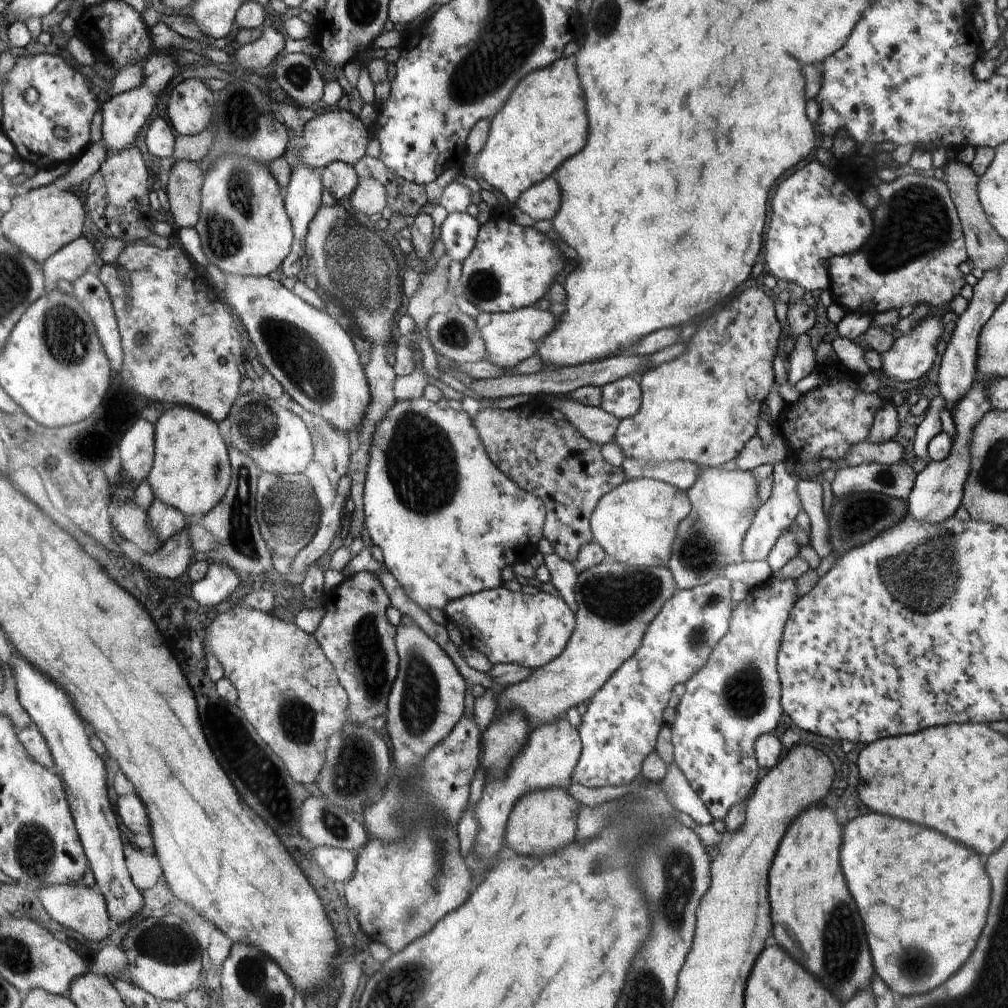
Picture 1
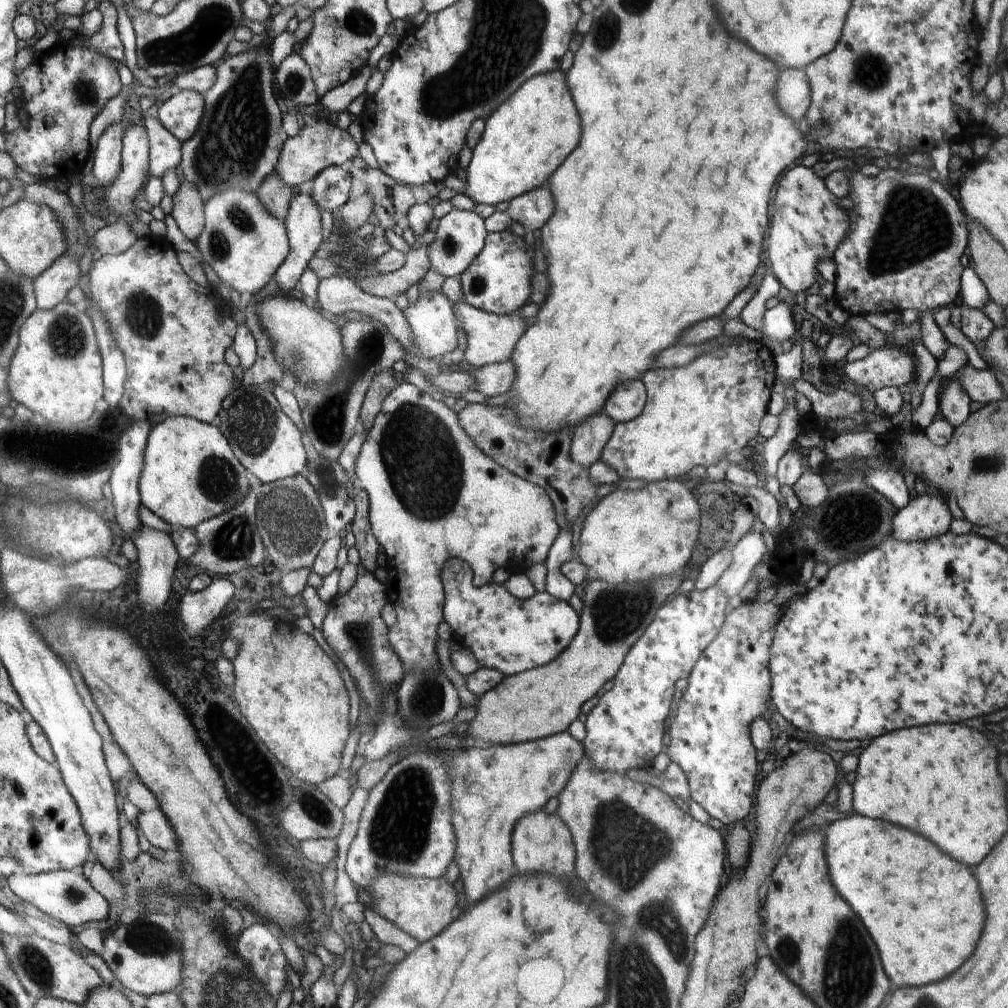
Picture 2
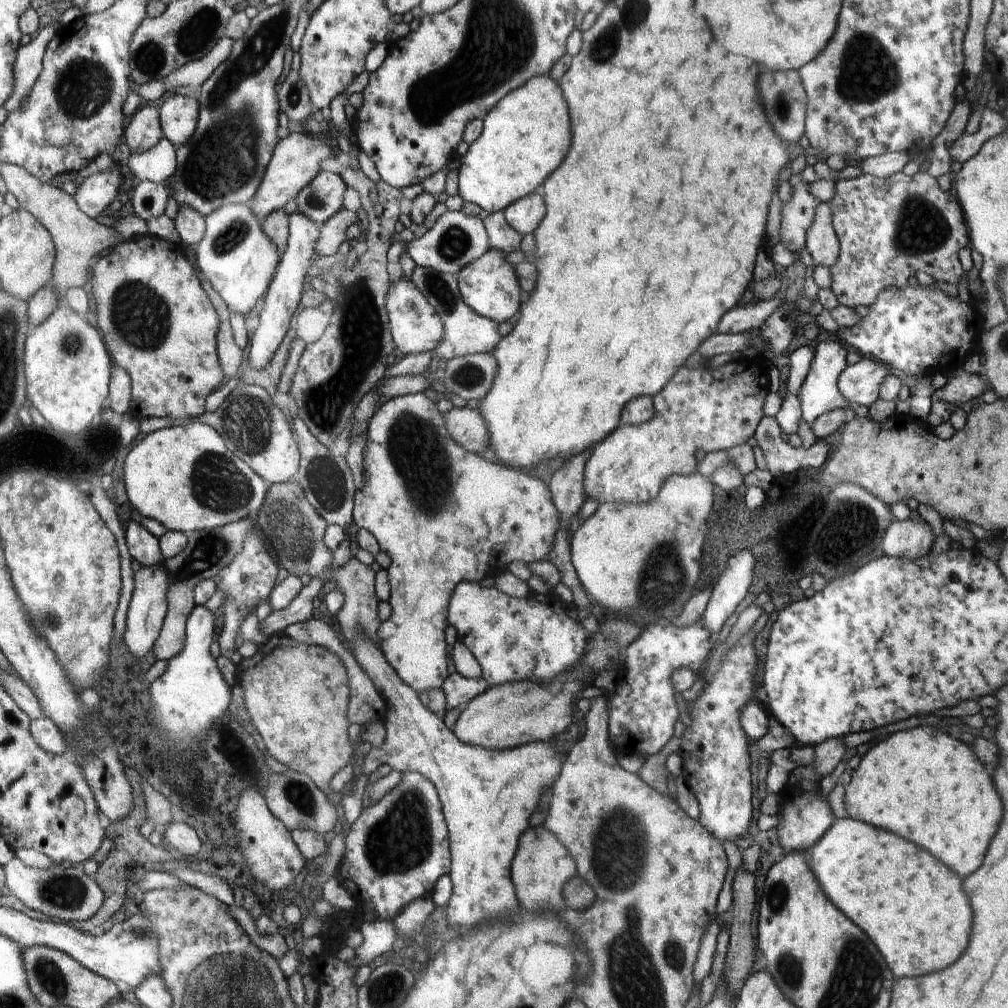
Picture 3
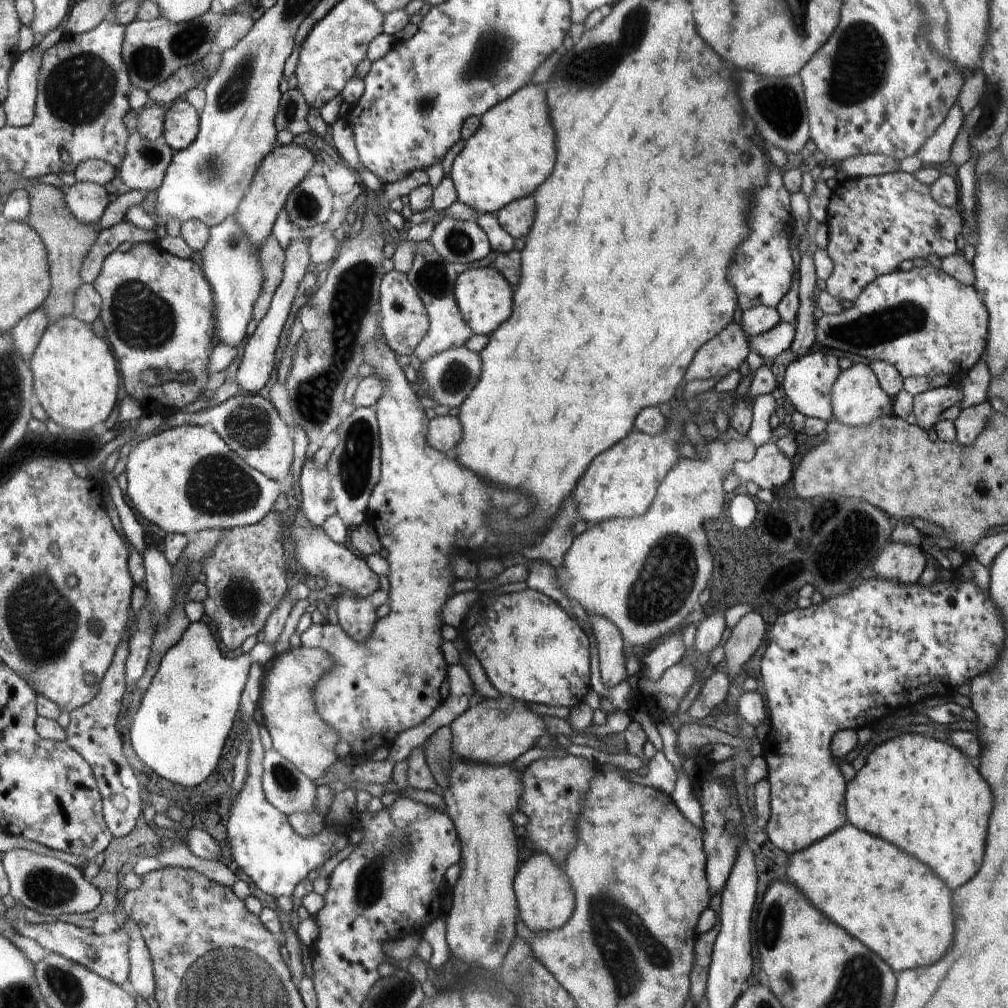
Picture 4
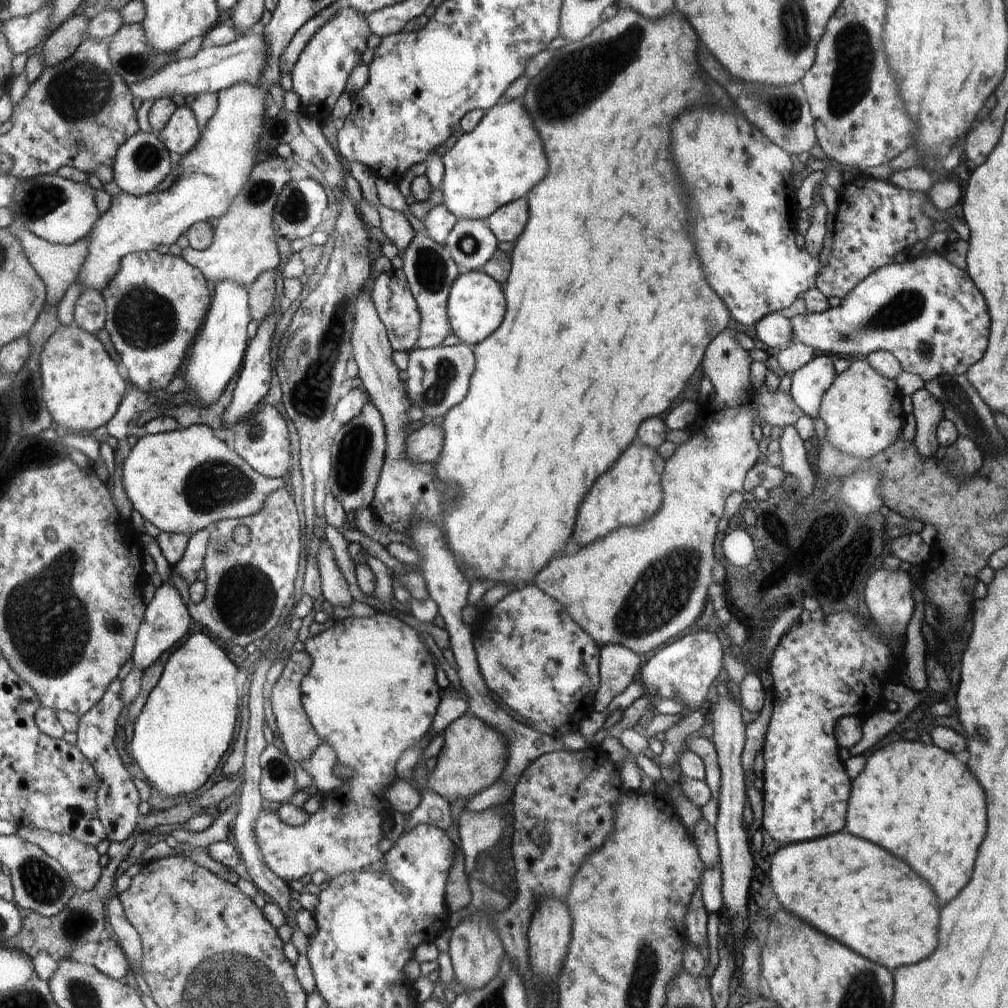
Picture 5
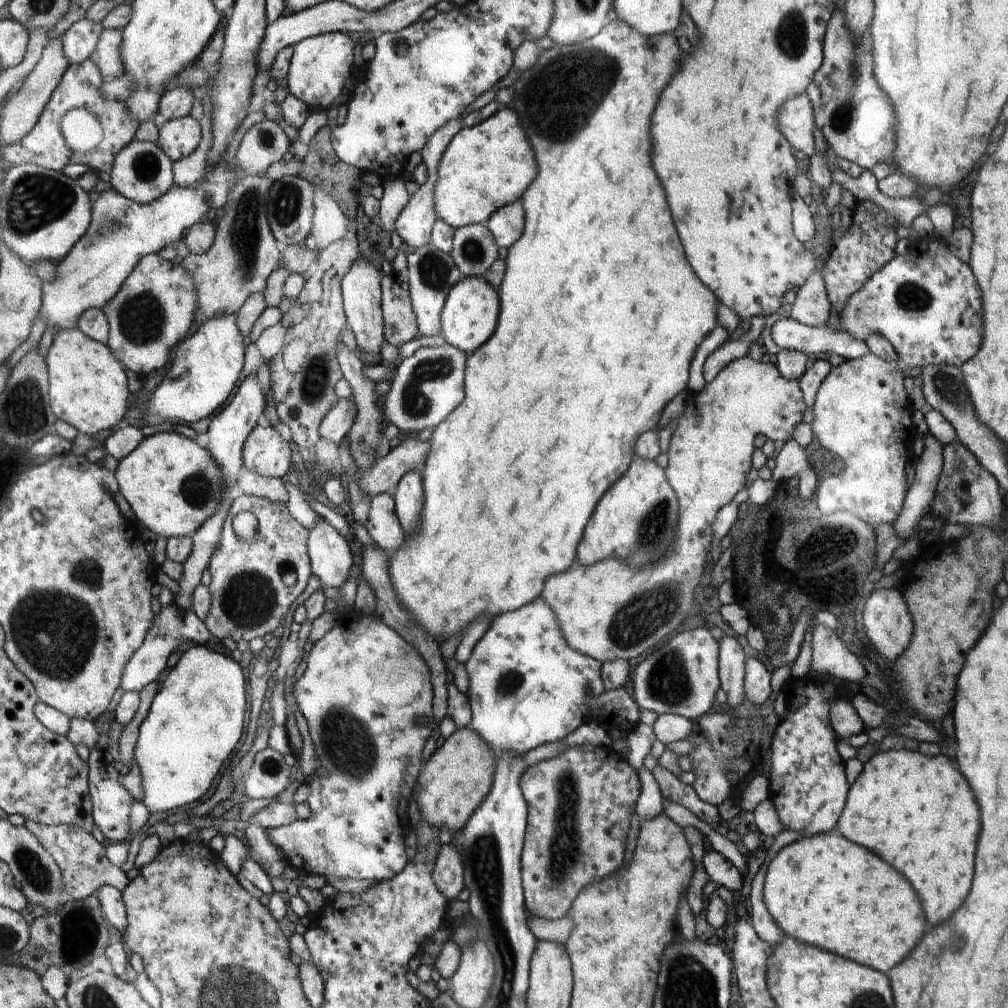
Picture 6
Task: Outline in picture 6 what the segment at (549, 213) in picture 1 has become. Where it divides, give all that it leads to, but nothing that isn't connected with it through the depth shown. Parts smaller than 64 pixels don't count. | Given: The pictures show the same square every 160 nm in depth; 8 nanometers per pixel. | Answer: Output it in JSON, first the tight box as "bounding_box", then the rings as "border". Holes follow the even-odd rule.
{"bounding_box":[486,199,525,249],"border":[[[521,199],[499,208],[486,222],[495,243],[508,249],[523,235],[524,225],[525,210]]]}

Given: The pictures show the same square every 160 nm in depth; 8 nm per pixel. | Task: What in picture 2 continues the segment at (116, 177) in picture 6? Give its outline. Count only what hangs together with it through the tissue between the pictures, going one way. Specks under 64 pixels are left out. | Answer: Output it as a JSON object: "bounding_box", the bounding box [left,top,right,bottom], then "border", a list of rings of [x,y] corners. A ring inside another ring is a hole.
{"bounding_box":[144,118,180,178],"border":[[[158,118],[144,120],[147,136],[149,137],[149,174],[162,178],[168,168],[180,164],[180,142]]]}

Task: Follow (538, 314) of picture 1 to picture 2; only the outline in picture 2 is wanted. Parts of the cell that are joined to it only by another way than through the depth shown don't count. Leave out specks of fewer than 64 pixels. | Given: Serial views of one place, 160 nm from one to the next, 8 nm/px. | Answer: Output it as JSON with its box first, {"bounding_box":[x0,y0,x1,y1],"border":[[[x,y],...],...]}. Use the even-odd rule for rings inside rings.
{"bounding_box":[453,301,526,368],"border":[[[465,301],[453,306],[454,314],[461,324],[462,348],[464,348],[464,362],[471,368],[480,368],[486,365],[500,364],[511,360],[511,356],[520,336],[526,332],[526,320],[520,318],[520,314],[514,312],[510,315],[495,315],[482,309],[477,309]]]}

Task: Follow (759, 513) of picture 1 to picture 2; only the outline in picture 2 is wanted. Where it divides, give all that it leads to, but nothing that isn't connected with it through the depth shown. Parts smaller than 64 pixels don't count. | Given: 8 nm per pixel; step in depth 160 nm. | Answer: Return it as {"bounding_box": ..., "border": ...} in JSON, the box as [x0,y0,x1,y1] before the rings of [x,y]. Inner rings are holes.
{"bounding_box":[716,528,766,598],"border":[[[754,528],[738,541],[733,548],[731,566],[722,573],[722,576],[719,576],[716,582],[729,598],[738,595],[752,576],[753,568],[763,560],[762,554],[766,552],[766,546],[760,532],[762,528]]]}

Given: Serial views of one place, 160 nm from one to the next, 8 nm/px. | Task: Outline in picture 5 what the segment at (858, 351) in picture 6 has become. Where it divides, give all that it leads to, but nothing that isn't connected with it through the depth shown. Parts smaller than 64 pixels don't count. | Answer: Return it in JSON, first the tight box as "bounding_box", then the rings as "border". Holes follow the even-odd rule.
{"bounding_box":[755,311,794,348],"border":[[[779,311],[768,313],[755,327],[756,336],[770,348],[782,348],[794,342],[790,319]]]}

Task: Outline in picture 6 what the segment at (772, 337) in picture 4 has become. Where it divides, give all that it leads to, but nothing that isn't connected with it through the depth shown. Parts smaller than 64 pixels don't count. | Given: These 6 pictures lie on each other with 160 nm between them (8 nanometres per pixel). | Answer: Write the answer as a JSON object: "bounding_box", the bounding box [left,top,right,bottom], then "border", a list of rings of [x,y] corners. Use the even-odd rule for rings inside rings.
{"bounding_box":[837,236,982,369],"border":[[[930,236],[922,240],[922,250],[914,248],[907,255],[894,255],[850,296],[839,314],[837,330],[864,342],[870,335],[883,336],[892,344],[899,359],[906,362],[906,366],[924,368],[944,363],[960,369],[980,350],[982,344],[982,294],[970,266],[950,254],[942,240]]]}

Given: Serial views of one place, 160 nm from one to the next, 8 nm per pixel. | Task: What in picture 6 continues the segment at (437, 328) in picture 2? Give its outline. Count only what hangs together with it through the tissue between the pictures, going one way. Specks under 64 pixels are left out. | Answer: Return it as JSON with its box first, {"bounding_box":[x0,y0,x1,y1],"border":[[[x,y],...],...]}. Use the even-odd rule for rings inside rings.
{"bounding_box":[382,269,419,349],"border":[[[389,269],[382,279],[382,312],[385,312],[385,336],[392,346],[399,349],[406,342],[419,336],[405,273]]]}

